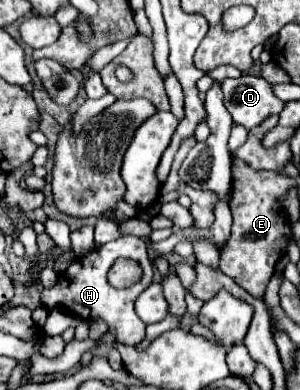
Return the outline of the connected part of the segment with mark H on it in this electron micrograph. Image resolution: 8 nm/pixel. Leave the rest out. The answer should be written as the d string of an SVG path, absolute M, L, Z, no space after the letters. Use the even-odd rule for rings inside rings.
M118 237L116 241L110 241L102 247L92 249L88 255L84 257L76 257L74 263L70 263L70 267L66 269L66 273L58 275L58 281L54 287L44 289L40 293L40 301L42 307L50 313L54 309L68 309L70 313L74 313L80 319L102 319L108 325L108 331L116 335L116 343L122 345L136 345L144 339L144 329L146 325L140 321L140 317L134 311L134 301L136 297L152 283L154 277L154 267L146 249L144 239L140 237ZM116 257L132 257L136 261L140 261L142 269L144 269L144 277L138 285L130 287L130 289L114 289L106 275L108 275L108 267L116 261ZM70 267L78 267L78 269L70 269Z

